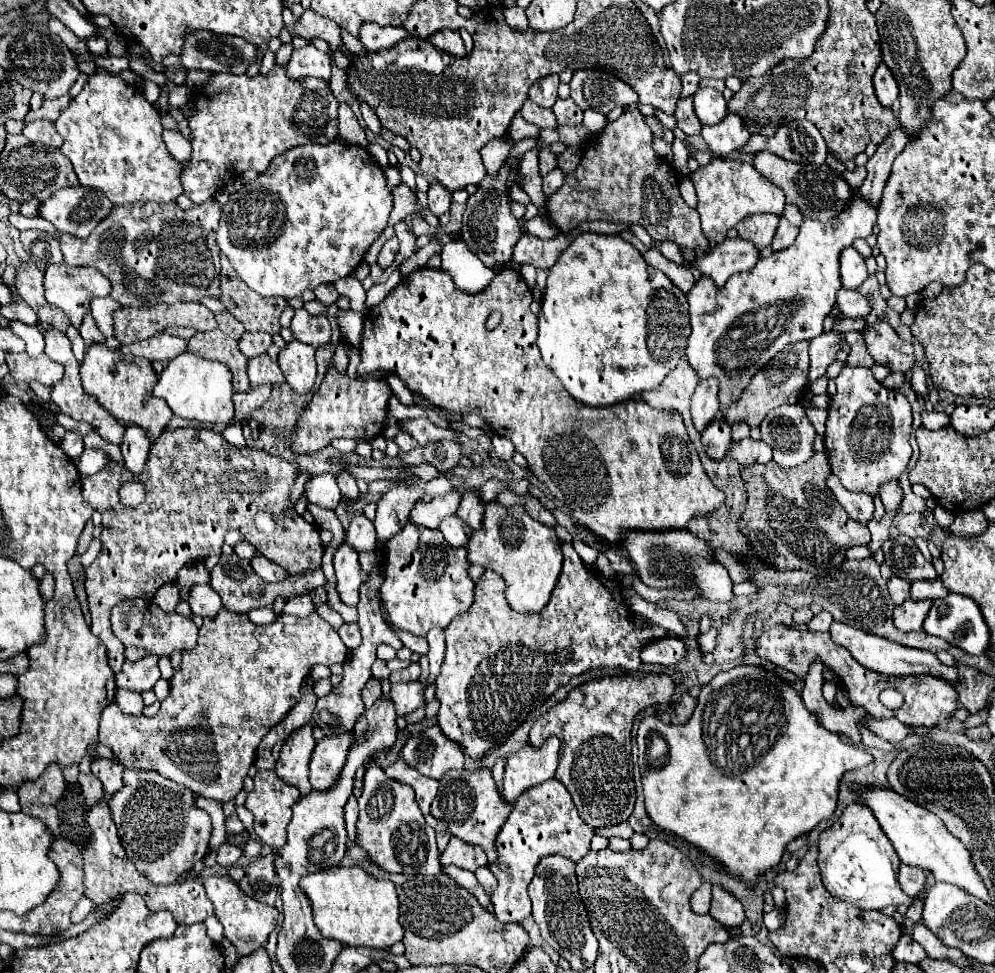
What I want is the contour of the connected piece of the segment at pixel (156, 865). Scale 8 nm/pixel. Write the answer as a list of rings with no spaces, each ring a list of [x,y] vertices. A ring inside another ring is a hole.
[[[126,769],[124,787],[112,795],[108,805],[128,859],[152,883],[176,883],[210,849],[212,821],[204,809],[196,807],[196,795],[154,771]]]

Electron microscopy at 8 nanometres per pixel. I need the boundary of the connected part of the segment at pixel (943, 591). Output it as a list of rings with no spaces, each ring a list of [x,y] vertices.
[[[936,577],[934,581],[914,581],[910,593],[912,593],[912,599],[914,599],[914,601],[922,601],[922,599],[946,597],[946,595],[948,595],[948,589],[944,587],[942,579]]]

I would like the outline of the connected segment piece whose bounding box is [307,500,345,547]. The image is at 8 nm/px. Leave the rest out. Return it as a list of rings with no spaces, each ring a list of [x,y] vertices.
[[[308,500],[307,509],[313,514],[317,525],[321,529],[326,529],[332,532],[334,541],[338,543],[335,544],[335,547],[340,546],[345,540],[345,533],[341,522],[335,515],[335,512],[310,503]]]

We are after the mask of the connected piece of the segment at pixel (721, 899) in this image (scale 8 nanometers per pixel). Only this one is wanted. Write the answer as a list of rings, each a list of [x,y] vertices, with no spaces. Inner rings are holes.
[[[714,885],[710,915],[726,927],[736,927],[736,925],[742,925],[744,921],[744,907],[730,891],[722,889],[720,885]]]

